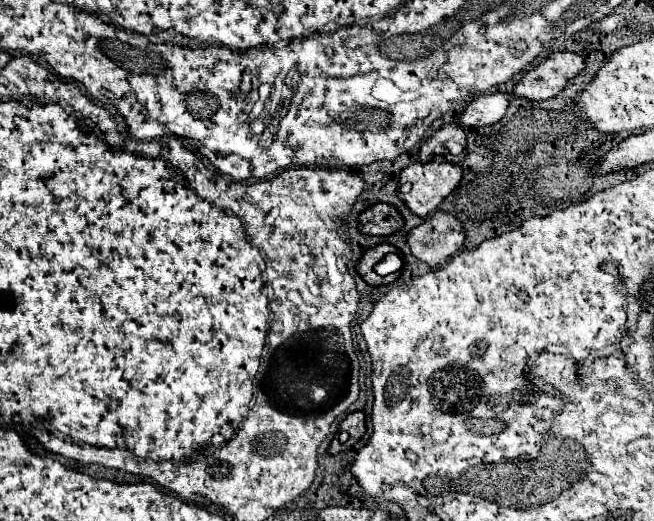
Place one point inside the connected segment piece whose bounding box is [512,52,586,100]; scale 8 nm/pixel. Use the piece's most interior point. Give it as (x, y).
(546, 80)

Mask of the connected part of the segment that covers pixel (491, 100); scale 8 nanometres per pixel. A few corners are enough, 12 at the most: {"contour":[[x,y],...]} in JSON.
{"contour":[[512,94],[478,96],[464,108],[460,126],[500,122]]}

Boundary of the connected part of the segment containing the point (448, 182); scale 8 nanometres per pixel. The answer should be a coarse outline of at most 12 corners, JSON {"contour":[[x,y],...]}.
{"contour":[[446,158],[410,164],[400,198],[426,218],[462,182],[462,168]]}

